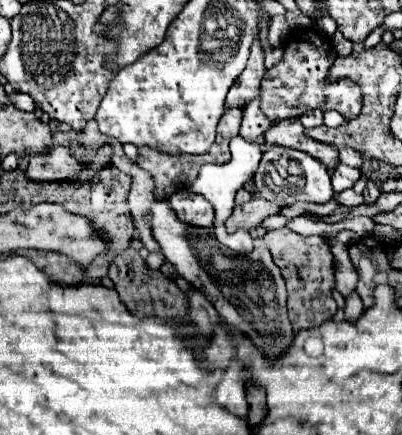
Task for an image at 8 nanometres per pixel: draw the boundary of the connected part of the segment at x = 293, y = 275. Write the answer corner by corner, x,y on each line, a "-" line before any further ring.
290,228
282,230
268,230
264,234
264,242
272,252
276,266
282,272
288,290
288,316
292,322
294,332
304,328
314,328
324,320
332,318
338,310
336,302
332,300
334,288
334,260
330,254
330,240
322,236
300,236

